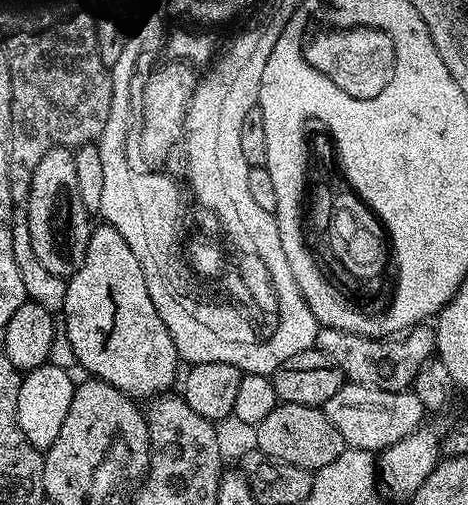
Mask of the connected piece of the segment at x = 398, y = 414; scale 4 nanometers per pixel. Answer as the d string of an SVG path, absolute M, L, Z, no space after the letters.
M345 382L345 385L322 408L334 421L349 448L379 453L405 439L421 426L426 418L424 402L411 390L383 391L361 383Z

